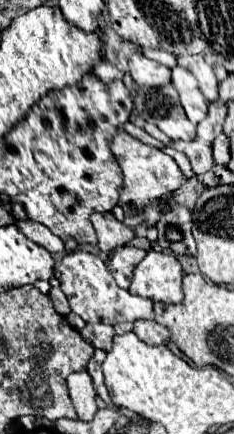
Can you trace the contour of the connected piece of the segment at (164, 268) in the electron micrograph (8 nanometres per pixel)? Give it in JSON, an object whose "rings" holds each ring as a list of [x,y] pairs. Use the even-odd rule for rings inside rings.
{"rings":[[[149,250],[135,268],[129,292],[137,296],[147,296],[153,302],[177,304],[183,300],[181,278],[183,268],[175,254]]]}

